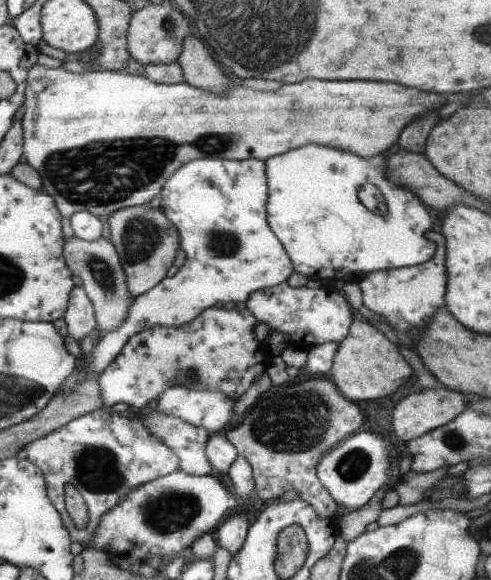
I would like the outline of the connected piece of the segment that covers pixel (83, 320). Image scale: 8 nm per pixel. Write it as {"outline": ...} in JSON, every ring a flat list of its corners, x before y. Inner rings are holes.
{"outline":[[74,286,64,318,69,332,68,335,75,339,77,343,97,327,92,302,83,287]]}

